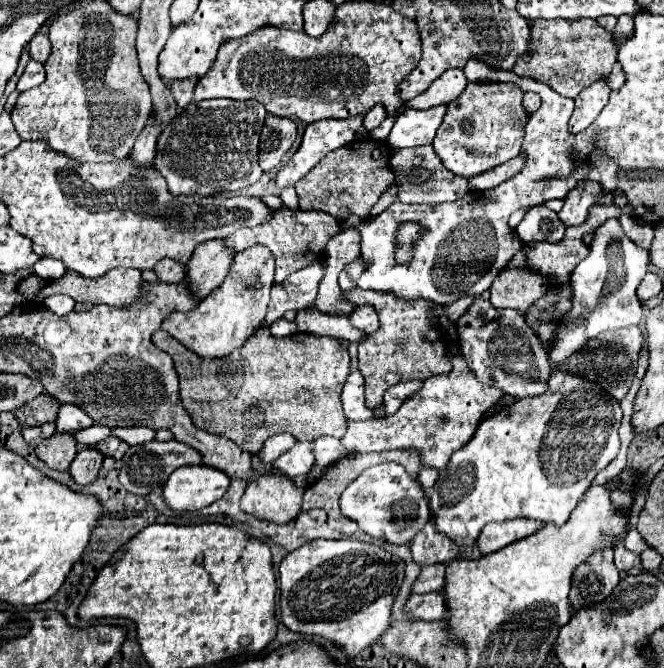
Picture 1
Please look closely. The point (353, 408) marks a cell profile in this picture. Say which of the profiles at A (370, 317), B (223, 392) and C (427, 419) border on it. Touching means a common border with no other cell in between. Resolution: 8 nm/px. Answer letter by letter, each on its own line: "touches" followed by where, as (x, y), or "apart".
A: apart
B: touches (341, 400)
C: touches (361, 420)

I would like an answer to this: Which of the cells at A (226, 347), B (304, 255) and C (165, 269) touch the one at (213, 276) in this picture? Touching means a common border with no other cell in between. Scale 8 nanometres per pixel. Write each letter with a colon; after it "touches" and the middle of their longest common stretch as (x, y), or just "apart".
A: touches (224, 279)
B: touches (229, 246)
C: touches (186, 271)

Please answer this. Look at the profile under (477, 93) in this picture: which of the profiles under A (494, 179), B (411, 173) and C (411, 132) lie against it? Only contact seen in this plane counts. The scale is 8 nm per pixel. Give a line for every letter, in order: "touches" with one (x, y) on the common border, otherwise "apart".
A: touches (496, 166)
B: touches (445, 166)
C: touches (440, 125)

